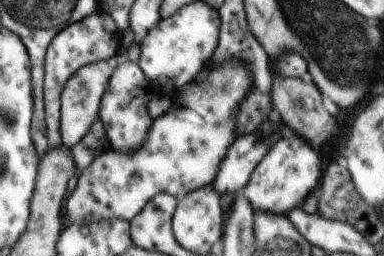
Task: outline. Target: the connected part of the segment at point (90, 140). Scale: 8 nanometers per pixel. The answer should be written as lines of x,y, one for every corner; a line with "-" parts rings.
99,119
91,124
89,132
83,136
83,140
79,144
69,147
78,173
83,172
97,156
101,156
103,152
107,152
110,149
111,145
107,140
105,128
103,128
103,124

